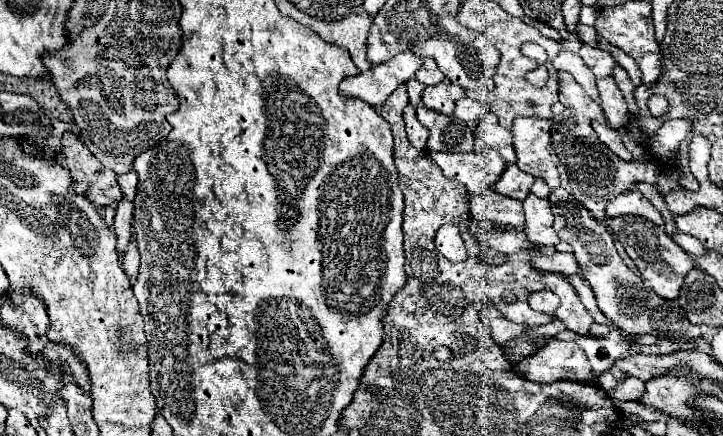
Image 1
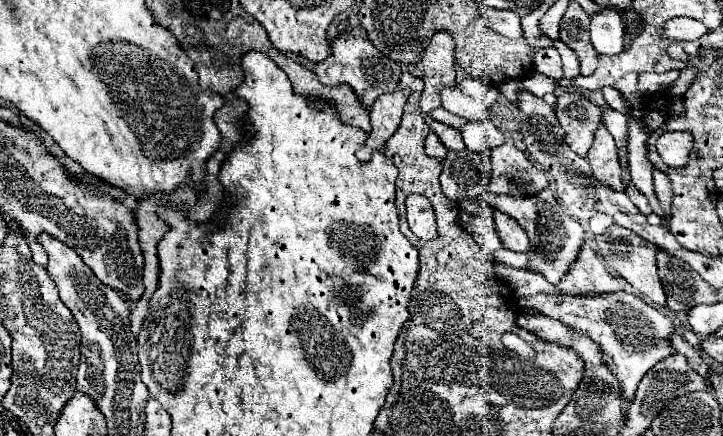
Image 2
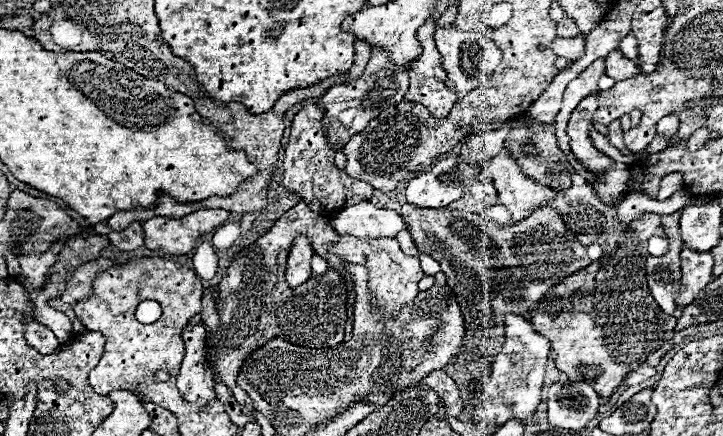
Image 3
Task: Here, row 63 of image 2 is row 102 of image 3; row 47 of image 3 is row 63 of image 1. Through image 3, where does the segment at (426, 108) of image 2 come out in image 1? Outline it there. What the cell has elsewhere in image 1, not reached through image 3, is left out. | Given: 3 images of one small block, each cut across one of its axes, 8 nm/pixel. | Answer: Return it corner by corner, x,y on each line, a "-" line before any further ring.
424,58
422,66
416,72
416,80
420,84
424,84
424,86
428,86
428,84
440,84
444,80
444,74
438,70
438,66
436,66
436,62
432,58

